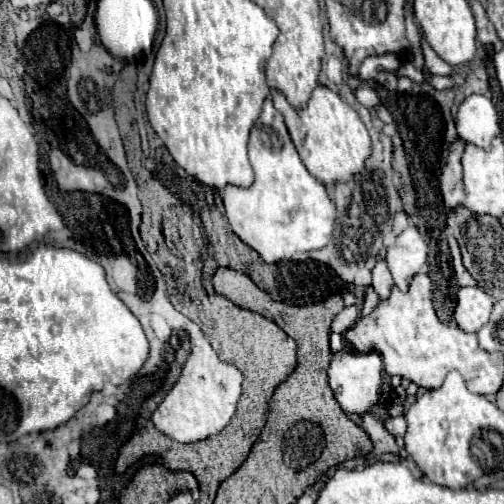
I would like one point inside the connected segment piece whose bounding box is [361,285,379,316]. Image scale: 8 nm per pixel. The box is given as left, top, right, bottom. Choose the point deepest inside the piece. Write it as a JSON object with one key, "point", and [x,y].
{"point":[371,298]}

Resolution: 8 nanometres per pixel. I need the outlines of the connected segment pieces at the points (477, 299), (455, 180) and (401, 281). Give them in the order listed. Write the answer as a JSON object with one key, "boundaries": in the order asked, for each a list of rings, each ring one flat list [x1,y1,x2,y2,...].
{"boundaries":[[[462,287,458,291,454,319,462,331,476,333,482,325,488,323,492,307,494,297,484,293,480,287]],[[456,137,450,143,450,149,448,149,450,153,448,153,446,165,440,175,440,189,442,189,442,197,444,197,444,203,448,209,454,209,456,205,464,203,462,165,460,165,460,157,462,157,464,147,466,147,466,143,460,137]],[[406,227,392,247,386,251,386,261,394,283,400,289,406,289,410,279,426,269,426,255,428,247,416,227]]]}

